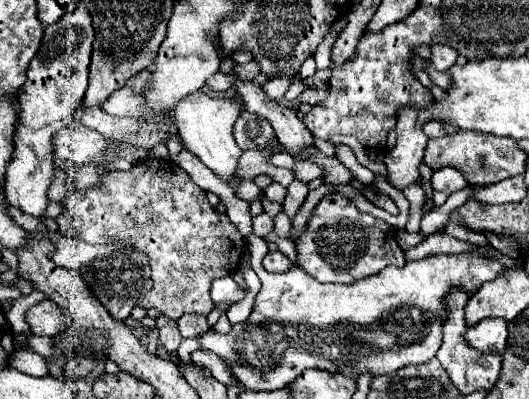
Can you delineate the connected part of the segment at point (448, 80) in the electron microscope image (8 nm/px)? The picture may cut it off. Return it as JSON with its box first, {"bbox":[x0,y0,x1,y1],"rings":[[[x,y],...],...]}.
{"bbox":[426,66,452,90],"rings":[[[430,66],[426,68],[426,72],[430,74],[430,78],[432,78],[432,82],[436,84],[436,86],[440,86],[440,88],[444,88],[444,90],[448,90],[450,86],[452,86],[452,76],[448,74],[448,72],[434,72]]]}

